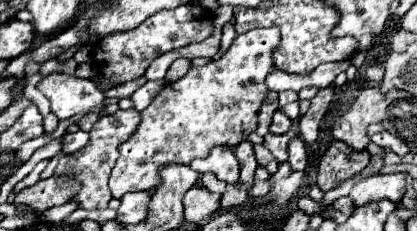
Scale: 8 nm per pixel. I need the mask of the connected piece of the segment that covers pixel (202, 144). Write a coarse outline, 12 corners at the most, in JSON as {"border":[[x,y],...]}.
{"border":[[279,29],[237,35],[141,111],[113,197],[255,131]]}

